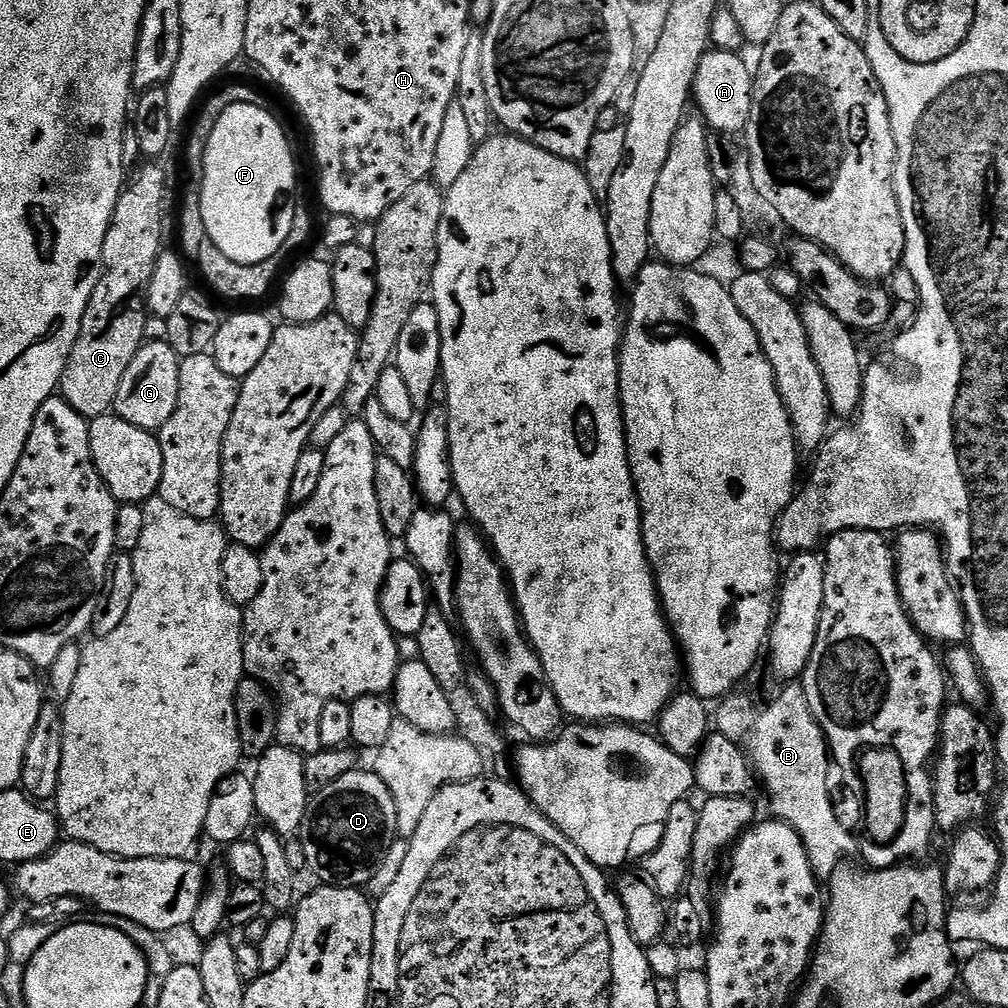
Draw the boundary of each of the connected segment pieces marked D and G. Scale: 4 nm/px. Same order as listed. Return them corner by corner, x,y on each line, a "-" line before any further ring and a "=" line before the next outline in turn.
353,770
342,774
342,778
338,778
324,790
313,795
309,799
306,818
298,833
302,850
306,850
308,868
324,886
363,889
374,878
391,844
398,838
398,814
394,810
394,798
390,798
390,790
386,790
386,782
382,782
382,778
378,778
375,771
360,771
=
167,340
141,344
138,354
134,354
134,362
130,362
130,366
126,366
126,374
122,374
114,405
115,415
150,433
155,433
166,422
170,422
170,414
174,414
178,406
181,359

